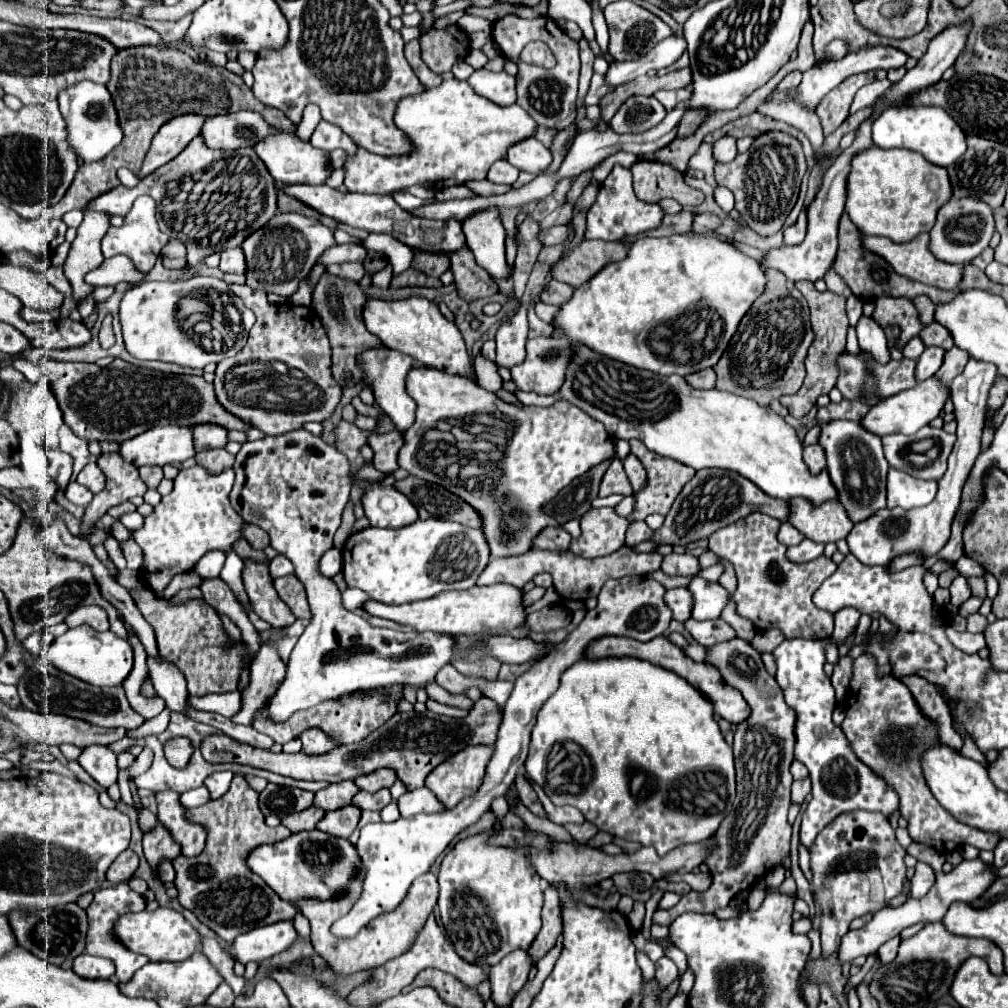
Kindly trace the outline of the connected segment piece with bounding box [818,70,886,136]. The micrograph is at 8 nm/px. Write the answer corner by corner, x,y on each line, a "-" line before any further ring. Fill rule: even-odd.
872,70
858,76
850,76
850,80
844,80
838,88
828,92
818,104
818,118
822,124
824,136
832,134
846,120
852,98
864,84
870,84
874,80
884,80
884,78
886,78
886,70

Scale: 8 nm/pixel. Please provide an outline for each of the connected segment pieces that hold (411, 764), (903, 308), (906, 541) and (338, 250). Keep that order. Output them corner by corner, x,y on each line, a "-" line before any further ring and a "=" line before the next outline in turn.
480,698
472,704
468,710
468,716
464,718
448,718
434,714
430,710
418,714
418,712
398,712
392,716
382,728
372,732
366,740
358,744
346,744
338,746
326,754
310,756
304,752
298,754
286,754
286,752
270,752
264,748
254,748
250,744
240,744
224,734
208,734
200,742
200,752
206,762
218,764
218,762
236,762
236,764
248,764
254,768
264,768
282,776
290,776
296,780
326,780
326,782
342,782
342,780
354,780
362,774
376,772
380,768
390,768
396,772
398,780
406,784
408,790
422,788
426,776
442,764
442,760
454,756
466,746
476,744
496,744
496,732
500,724
500,712
498,704
490,698
=
878,298
872,318
880,326
900,326
902,334
898,346
902,348
912,336
916,336
924,326
918,320
918,310
910,298
=
970,358
962,374
958,374
950,382
950,400
954,402
954,414
958,422
956,430
956,444
952,448
952,454
948,458
948,470
944,478
938,482
938,494
932,504
924,508
882,508
874,512
870,518
854,524
852,532
848,534
846,542
850,546
850,552
868,566
876,564
888,564
894,558
908,554
908,552
918,552
924,560
936,556
948,542
950,538
950,524
954,520
954,514
960,504
960,492
962,486
974,466
976,456
980,454
980,436
986,420
986,410
988,410
988,394
990,388
996,382
996,366
990,362
980,362
976,358
=
336,244
330,250
326,250
318,262
330,266
330,264
340,264
340,262
364,262
366,258
366,248
356,246
356,244

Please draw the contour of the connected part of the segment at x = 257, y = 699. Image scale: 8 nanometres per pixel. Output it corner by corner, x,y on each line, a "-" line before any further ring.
262,642
254,662
250,664
250,686
242,692
242,712
232,718
236,724
248,726
258,708
266,704
286,676
286,664
270,642

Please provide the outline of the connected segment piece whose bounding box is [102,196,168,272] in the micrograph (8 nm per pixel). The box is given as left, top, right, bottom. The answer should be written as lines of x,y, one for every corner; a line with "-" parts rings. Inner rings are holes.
140,196
134,202
132,210
124,216
124,226
122,228
112,226
106,232
106,236
102,238
102,254
104,254
104,258
112,258
116,254
126,254
126,256
134,258
138,270
148,272
148,270
152,270
152,266
158,260
160,250
166,242
168,242
168,236
162,234
156,224
156,202
150,196

